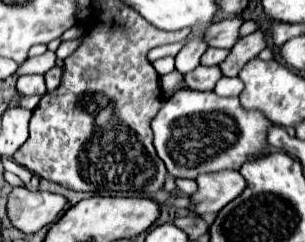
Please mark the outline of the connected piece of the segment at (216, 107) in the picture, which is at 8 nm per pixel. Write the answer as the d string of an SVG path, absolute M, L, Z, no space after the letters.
M180 90L170 100L164 102L158 116L152 120L154 132L154 148L158 156L164 160L166 170L174 178L198 178L200 174L222 172L222 170L240 170L246 160L260 156L266 148L266 128L270 126L268 118L256 114L256 110L248 112L240 106L238 98L222 98L214 92L194 92L194 90Z

